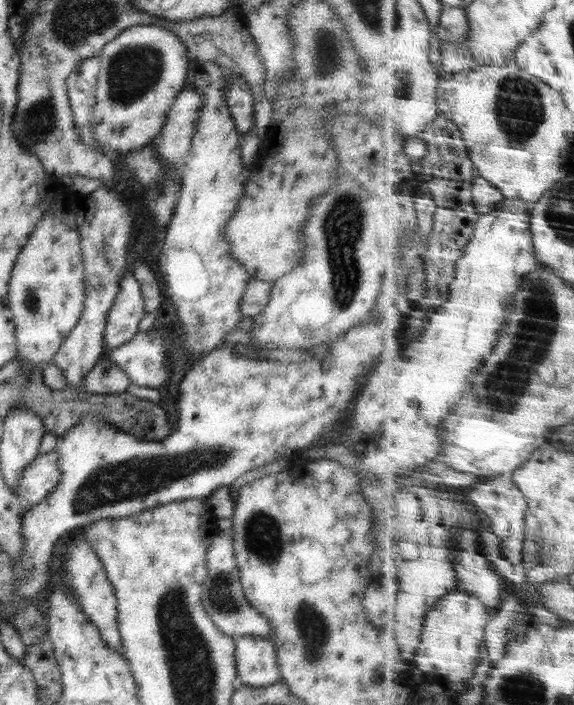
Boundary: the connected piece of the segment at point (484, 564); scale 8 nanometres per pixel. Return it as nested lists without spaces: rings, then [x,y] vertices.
[[[464,528],[463,536],[457,536],[462,543],[458,541],[459,555],[454,567],[459,574],[460,588],[477,596],[495,615],[504,603],[502,592],[505,578],[482,553],[478,537],[474,528]]]

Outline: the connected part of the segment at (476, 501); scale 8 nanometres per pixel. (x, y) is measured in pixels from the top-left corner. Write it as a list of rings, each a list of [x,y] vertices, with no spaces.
[[[497,474],[483,478],[474,488],[467,489],[465,498],[474,504],[483,516],[485,525],[501,539],[502,558],[514,565],[525,563],[525,540],[528,531],[529,500],[516,485],[513,475]]]

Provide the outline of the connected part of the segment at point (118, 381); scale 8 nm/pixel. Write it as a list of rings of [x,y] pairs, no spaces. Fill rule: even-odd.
[[[102,358],[83,376],[83,386],[86,393],[117,395],[130,388],[131,380],[110,359]]]

